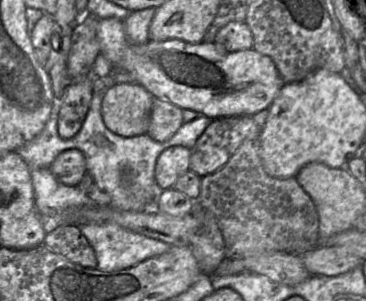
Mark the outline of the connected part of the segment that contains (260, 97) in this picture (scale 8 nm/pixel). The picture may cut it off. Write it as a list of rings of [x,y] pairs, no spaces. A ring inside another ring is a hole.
[[[98,20],[97,38],[102,54],[113,68],[134,76],[154,97],[181,109],[190,109],[211,119],[253,116],[269,108],[284,83],[273,60],[254,49],[219,53],[215,43],[188,43],[180,39],[151,41],[142,45],[128,42],[124,20]]]

